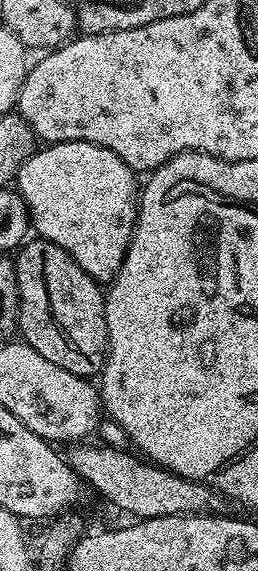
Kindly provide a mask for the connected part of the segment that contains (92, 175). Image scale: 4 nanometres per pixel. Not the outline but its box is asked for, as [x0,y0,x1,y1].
[17,142,141,284]

